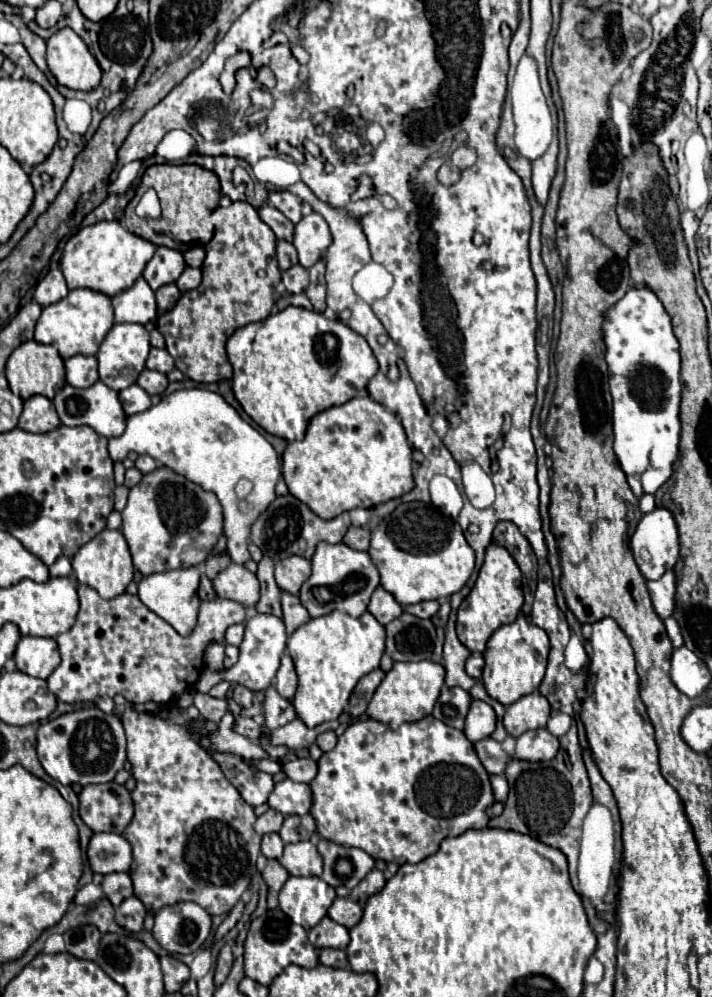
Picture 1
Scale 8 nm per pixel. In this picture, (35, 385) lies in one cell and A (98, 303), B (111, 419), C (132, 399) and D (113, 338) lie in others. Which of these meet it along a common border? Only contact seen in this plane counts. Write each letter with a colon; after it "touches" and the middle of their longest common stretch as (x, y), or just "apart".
A: touches (51, 345)
B: touches (59, 390)
C: apart
D: apart

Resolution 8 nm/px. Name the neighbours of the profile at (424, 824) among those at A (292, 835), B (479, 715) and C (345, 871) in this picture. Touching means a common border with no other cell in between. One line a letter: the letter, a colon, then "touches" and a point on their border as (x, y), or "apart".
A: touches (314, 822)
B: touches (467, 738)
C: touches (347, 847)

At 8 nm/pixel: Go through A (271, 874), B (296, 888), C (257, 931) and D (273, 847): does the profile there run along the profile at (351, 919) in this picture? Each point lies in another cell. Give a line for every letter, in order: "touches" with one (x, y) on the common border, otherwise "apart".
A: apart
B: touches (330, 906)
C: apart
D: apart

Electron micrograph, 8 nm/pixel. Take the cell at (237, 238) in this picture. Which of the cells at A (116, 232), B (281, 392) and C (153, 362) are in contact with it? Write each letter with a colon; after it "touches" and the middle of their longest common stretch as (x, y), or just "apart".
A: apart
B: touches (234, 332)
C: touches (171, 356)

